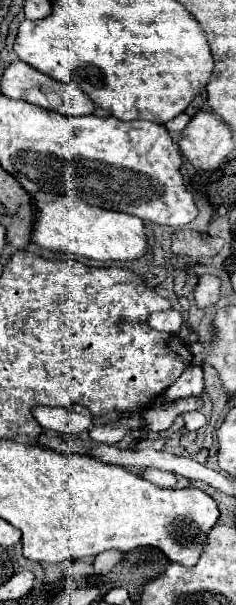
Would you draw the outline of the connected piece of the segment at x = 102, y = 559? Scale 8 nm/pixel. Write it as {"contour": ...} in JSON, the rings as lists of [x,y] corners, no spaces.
{"contour":[[[108,551],[104,555],[98,555],[94,559],[94,575],[106,575],[112,571],[112,567],[122,559],[122,555],[116,555],[116,551]]]}

